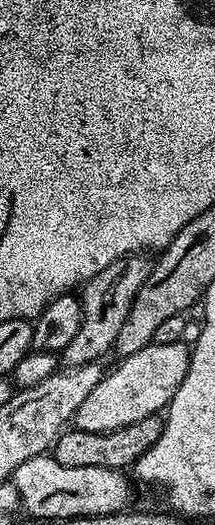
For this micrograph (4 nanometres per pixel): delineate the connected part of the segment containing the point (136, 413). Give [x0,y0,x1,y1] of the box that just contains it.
[72,342,190,433]

